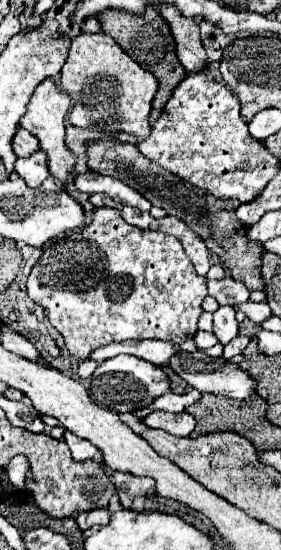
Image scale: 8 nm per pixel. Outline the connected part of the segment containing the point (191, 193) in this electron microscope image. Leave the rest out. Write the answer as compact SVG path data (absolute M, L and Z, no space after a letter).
M118 140L86 142L86 158L88 158L86 164L92 172L106 174L126 182L142 196L146 196L146 200L150 200L152 206L164 208L170 216L184 220L196 234L204 238L208 250L218 254L222 266L234 280L244 282L248 290L264 288L260 272L264 246L260 242L252 242L246 238L246 228L236 218L236 206L240 206L238 200L218 200L212 194L206 194L206 190L188 184L186 180L178 178L176 174L170 174L168 170L162 170L162 166L158 166L156 162L146 160L136 144Z

